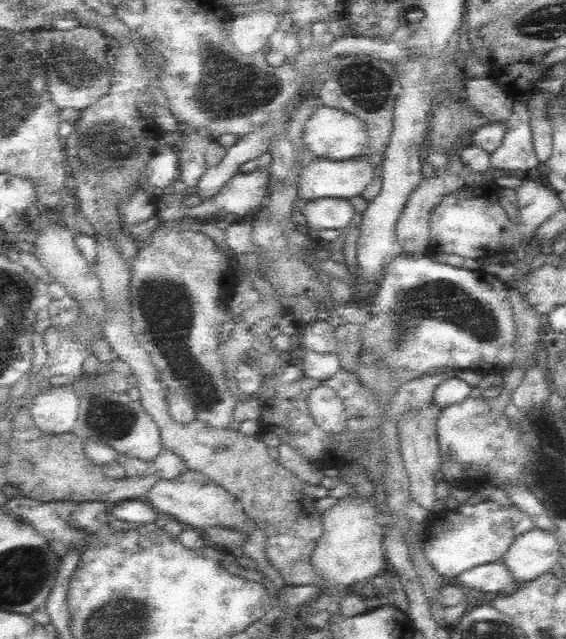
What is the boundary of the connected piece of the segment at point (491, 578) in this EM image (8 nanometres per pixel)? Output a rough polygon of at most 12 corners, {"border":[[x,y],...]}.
{"border":[[502,561],[460,573],[462,587],[498,593],[512,583]]}

